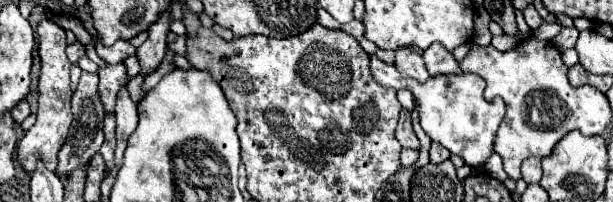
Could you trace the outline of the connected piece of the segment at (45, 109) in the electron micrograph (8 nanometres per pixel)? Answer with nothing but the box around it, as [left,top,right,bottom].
[18,21,72,171]

